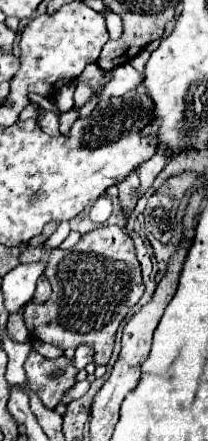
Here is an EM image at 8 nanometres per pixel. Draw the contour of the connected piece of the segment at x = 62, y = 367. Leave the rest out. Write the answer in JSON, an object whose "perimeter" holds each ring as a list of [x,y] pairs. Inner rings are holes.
{"perimeter":[[[31,350],[27,362],[25,362],[25,374],[29,380],[29,388],[39,394],[43,404],[53,410],[63,394],[75,384],[77,370],[71,366],[71,360],[57,358],[47,360],[37,350]]]}

